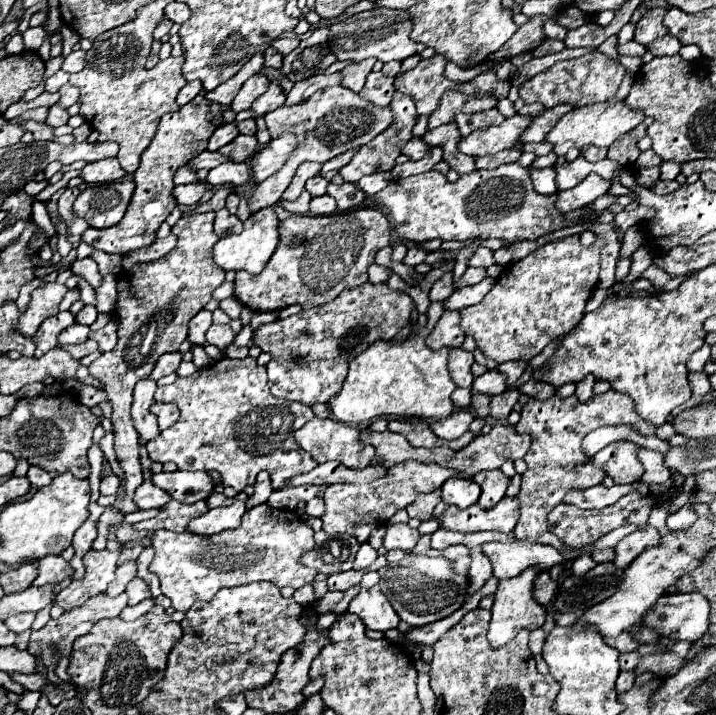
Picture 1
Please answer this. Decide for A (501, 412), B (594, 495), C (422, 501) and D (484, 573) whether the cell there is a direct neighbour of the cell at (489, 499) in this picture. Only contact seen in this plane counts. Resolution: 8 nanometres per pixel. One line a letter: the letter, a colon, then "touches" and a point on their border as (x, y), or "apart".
A: apart
B: apart
C: apart
D: apart

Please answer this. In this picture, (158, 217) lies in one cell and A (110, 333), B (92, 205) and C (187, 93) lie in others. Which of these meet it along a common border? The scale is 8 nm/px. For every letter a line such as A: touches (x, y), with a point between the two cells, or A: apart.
A: apart
B: touches (124, 213)
C: touches (190, 101)

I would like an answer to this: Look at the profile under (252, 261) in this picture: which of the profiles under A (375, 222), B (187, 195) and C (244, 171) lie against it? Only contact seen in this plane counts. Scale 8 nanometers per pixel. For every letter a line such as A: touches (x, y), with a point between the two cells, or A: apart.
A: touches (268, 259)
B: apart
C: apart

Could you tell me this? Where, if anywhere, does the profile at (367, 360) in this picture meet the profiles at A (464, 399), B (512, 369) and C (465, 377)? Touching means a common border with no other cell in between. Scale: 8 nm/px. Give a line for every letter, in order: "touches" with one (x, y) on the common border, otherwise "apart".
A: touches (451, 397)
B: apart
C: touches (449, 370)

